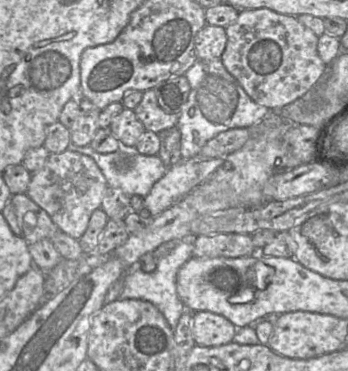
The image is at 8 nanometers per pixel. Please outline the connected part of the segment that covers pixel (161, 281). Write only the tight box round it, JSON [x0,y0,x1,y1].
[119,238,193,330]

